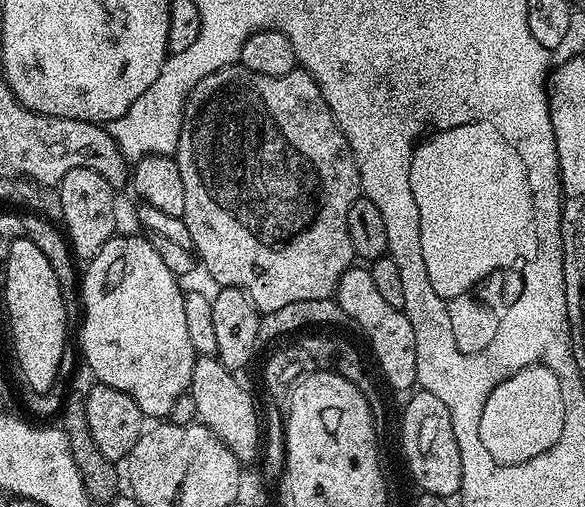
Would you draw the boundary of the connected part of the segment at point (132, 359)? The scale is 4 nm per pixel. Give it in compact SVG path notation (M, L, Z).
M111 237L88 262L88 270L82 273L82 324L79 352L88 364L95 380L109 385L134 399L148 419L167 418L174 399L189 392L197 354L186 331L186 309L181 282L162 263L162 255L154 251L151 240L144 237Z

